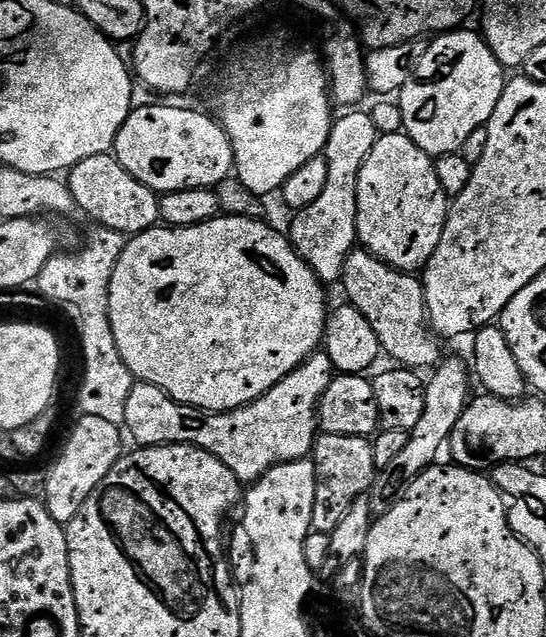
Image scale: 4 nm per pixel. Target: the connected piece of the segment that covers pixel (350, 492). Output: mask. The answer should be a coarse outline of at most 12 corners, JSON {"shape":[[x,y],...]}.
{"shape":[[319,433],[313,533],[331,535],[379,471],[370,438]]}

